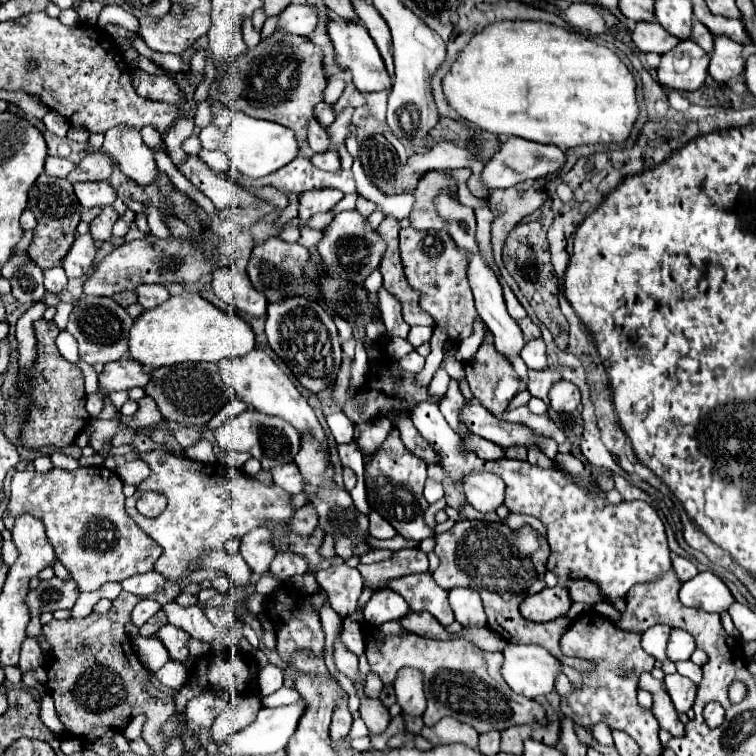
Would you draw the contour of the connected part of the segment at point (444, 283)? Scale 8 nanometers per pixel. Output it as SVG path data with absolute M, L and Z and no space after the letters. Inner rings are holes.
M402 228L400 230L400 256L402 256L406 278L408 278L410 286L414 286L416 290L422 292L422 300L420 300L422 310L428 312L436 320L436 326L448 328L450 342L460 342L466 336L470 336L472 324L478 318L478 314L476 314L472 290L468 286L468 276L466 276L468 256L456 246L456 242L452 242L452 236L446 230L426 230L424 232L424 230L416 230L416 228Z

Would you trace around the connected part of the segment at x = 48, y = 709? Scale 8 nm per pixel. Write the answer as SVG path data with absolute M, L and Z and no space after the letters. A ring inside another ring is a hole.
M40 694L40 704L42 704L42 712L40 712L40 716L42 716L42 722L44 722L44 724L46 724L46 726L48 726L48 728L55 734L66 734L66 729L62 722L60 722L56 710L54 710L54 704L48 702L48 700L52 700L52 698Z

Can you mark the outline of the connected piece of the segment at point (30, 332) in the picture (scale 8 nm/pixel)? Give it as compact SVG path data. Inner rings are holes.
M36 302L36 306L30 306L16 322L15 336L18 341L18 364L20 364L20 372L28 372L32 368L32 362L36 358L36 336L34 336L34 328L32 322L42 318L46 312L46 302Z

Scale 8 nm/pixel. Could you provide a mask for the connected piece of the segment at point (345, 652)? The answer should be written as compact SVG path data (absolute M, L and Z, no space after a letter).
M338 638L336 642L334 642L334 662L336 662L336 668L342 672L342 674L346 674L352 682L354 682L354 688L364 688L364 686L358 686L358 682L356 682L356 674L358 674L358 656L356 654L352 654L346 646L344 646L344 642Z

